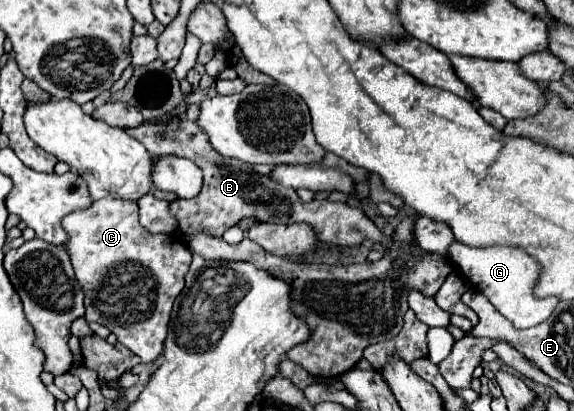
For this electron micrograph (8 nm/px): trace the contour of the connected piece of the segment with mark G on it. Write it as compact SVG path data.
M454 242L448 250L448 256L466 276L466 280L474 282L472 286L478 288L516 328L530 328L548 320L558 304L558 298L534 298L532 286L538 278L538 264L534 262L534 258L528 258L528 254L520 248L472 248L462 242Z

